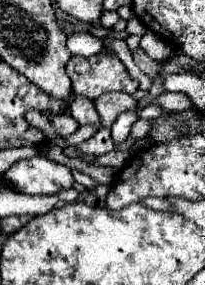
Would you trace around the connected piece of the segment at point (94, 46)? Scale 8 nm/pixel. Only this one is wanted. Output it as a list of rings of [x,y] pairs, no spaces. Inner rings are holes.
[[[76,31],[68,37],[68,49],[72,55],[92,57],[102,51],[102,39],[92,35],[90,31]]]

